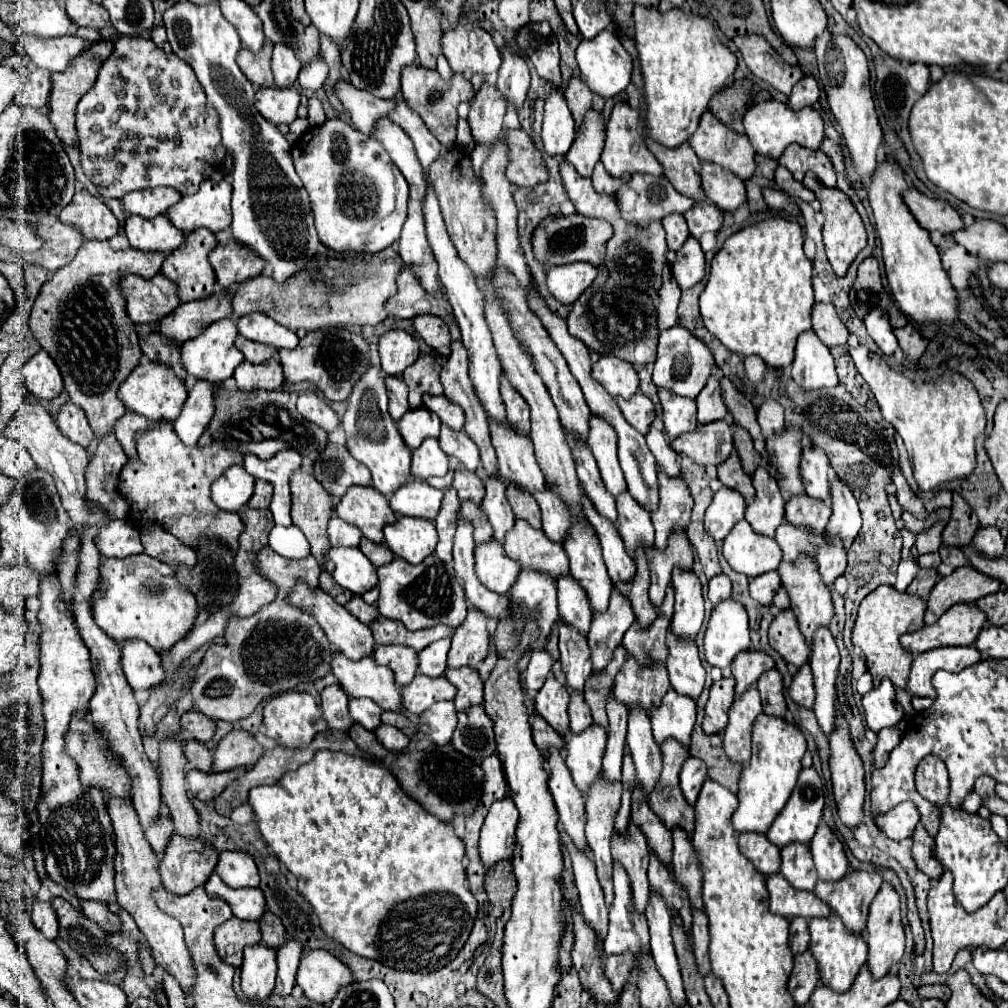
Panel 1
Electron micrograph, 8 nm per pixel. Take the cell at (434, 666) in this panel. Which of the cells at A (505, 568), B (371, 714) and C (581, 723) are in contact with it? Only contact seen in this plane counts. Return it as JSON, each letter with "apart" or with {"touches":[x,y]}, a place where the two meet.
{"A":"apart","B":"apart","C":"apart"}

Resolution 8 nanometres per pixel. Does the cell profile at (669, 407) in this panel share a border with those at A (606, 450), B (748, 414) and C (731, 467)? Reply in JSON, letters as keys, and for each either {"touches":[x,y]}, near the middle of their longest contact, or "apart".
{"A":"apart","B":"apart","C":"apart"}

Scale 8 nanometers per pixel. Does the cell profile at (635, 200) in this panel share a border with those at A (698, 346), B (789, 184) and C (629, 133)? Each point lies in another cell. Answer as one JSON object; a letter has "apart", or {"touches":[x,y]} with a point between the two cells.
{"A":"apart","B":"apart","C":{"touches":[646,172]}}

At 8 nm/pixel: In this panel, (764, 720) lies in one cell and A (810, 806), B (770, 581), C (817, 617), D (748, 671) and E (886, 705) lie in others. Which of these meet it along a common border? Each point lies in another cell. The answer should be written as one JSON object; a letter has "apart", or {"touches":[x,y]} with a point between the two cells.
{"A":{"touches":[786,802]},"B":"apart","C":"apart","D":"apart","E":"apart"}

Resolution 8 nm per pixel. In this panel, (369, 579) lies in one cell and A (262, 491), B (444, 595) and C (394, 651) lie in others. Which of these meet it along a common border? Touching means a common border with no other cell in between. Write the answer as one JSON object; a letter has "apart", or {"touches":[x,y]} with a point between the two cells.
{"A":"apart","B":{"touches":[377,577]},"C":"apart"}

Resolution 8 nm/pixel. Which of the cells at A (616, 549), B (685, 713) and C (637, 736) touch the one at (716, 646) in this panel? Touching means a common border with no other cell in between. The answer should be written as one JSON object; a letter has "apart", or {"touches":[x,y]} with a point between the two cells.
{"A":"apart","B":"apart","C":"apart"}

